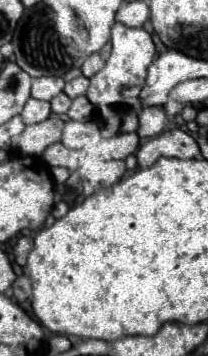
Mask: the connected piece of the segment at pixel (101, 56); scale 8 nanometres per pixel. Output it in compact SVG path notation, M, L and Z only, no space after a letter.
M107 43L99 53L93 53L91 57L87 57L85 63L83 63L83 67L81 67L83 75L85 75L85 77L93 77L93 75L105 65L105 61L107 61L107 57L109 57L109 51L111 51L111 45Z

